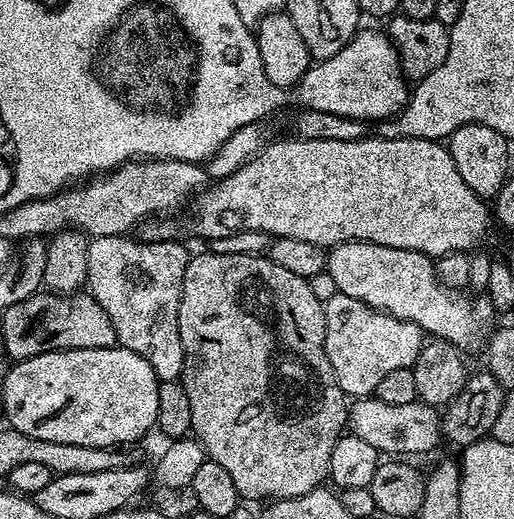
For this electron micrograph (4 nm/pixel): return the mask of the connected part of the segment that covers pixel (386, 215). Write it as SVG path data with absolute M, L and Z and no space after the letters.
M292 137L268 142L258 155L231 176L218 180L194 196L192 229L204 241L222 239L232 231L263 231L272 237L284 235L297 237L297 241L313 241L313 245L324 249L354 241L416 251L432 257L447 255L450 251L467 253L478 248L479 238L493 223L493 215L488 204L486 207L481 196L473 193L473 189L465 185L461 173L457 173L450 150L434 139L371 138L313 141Z

